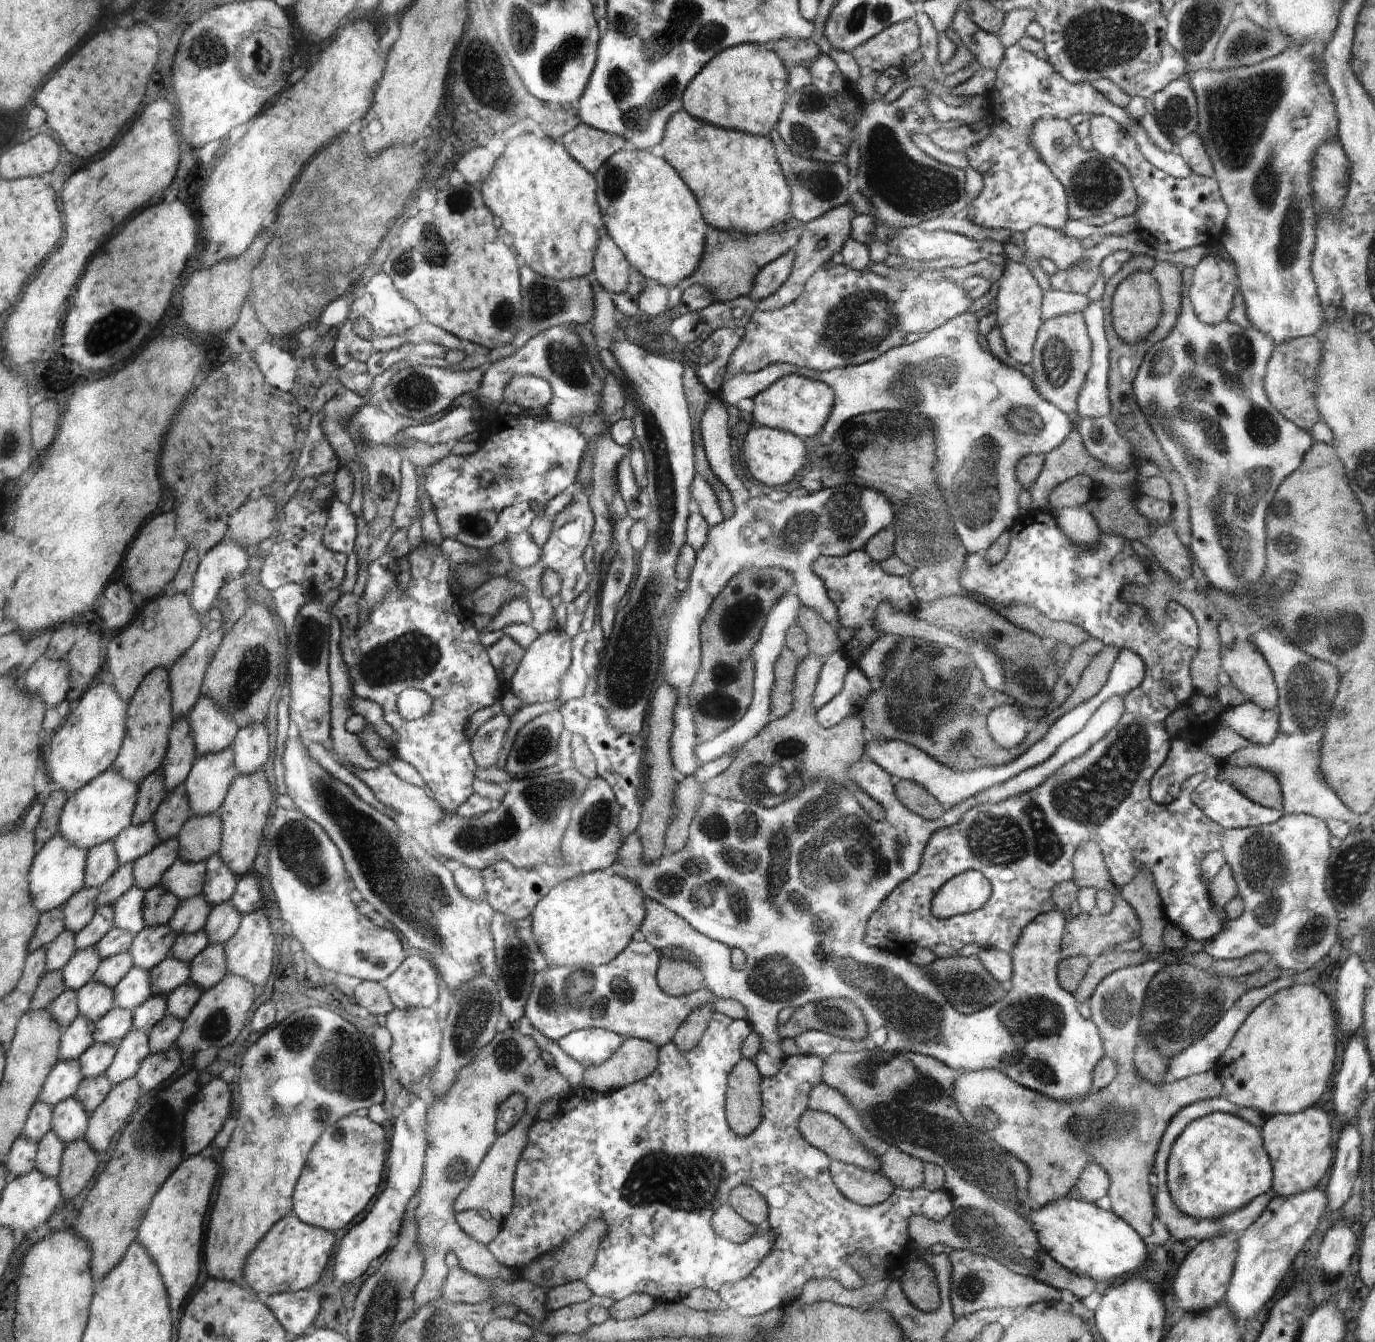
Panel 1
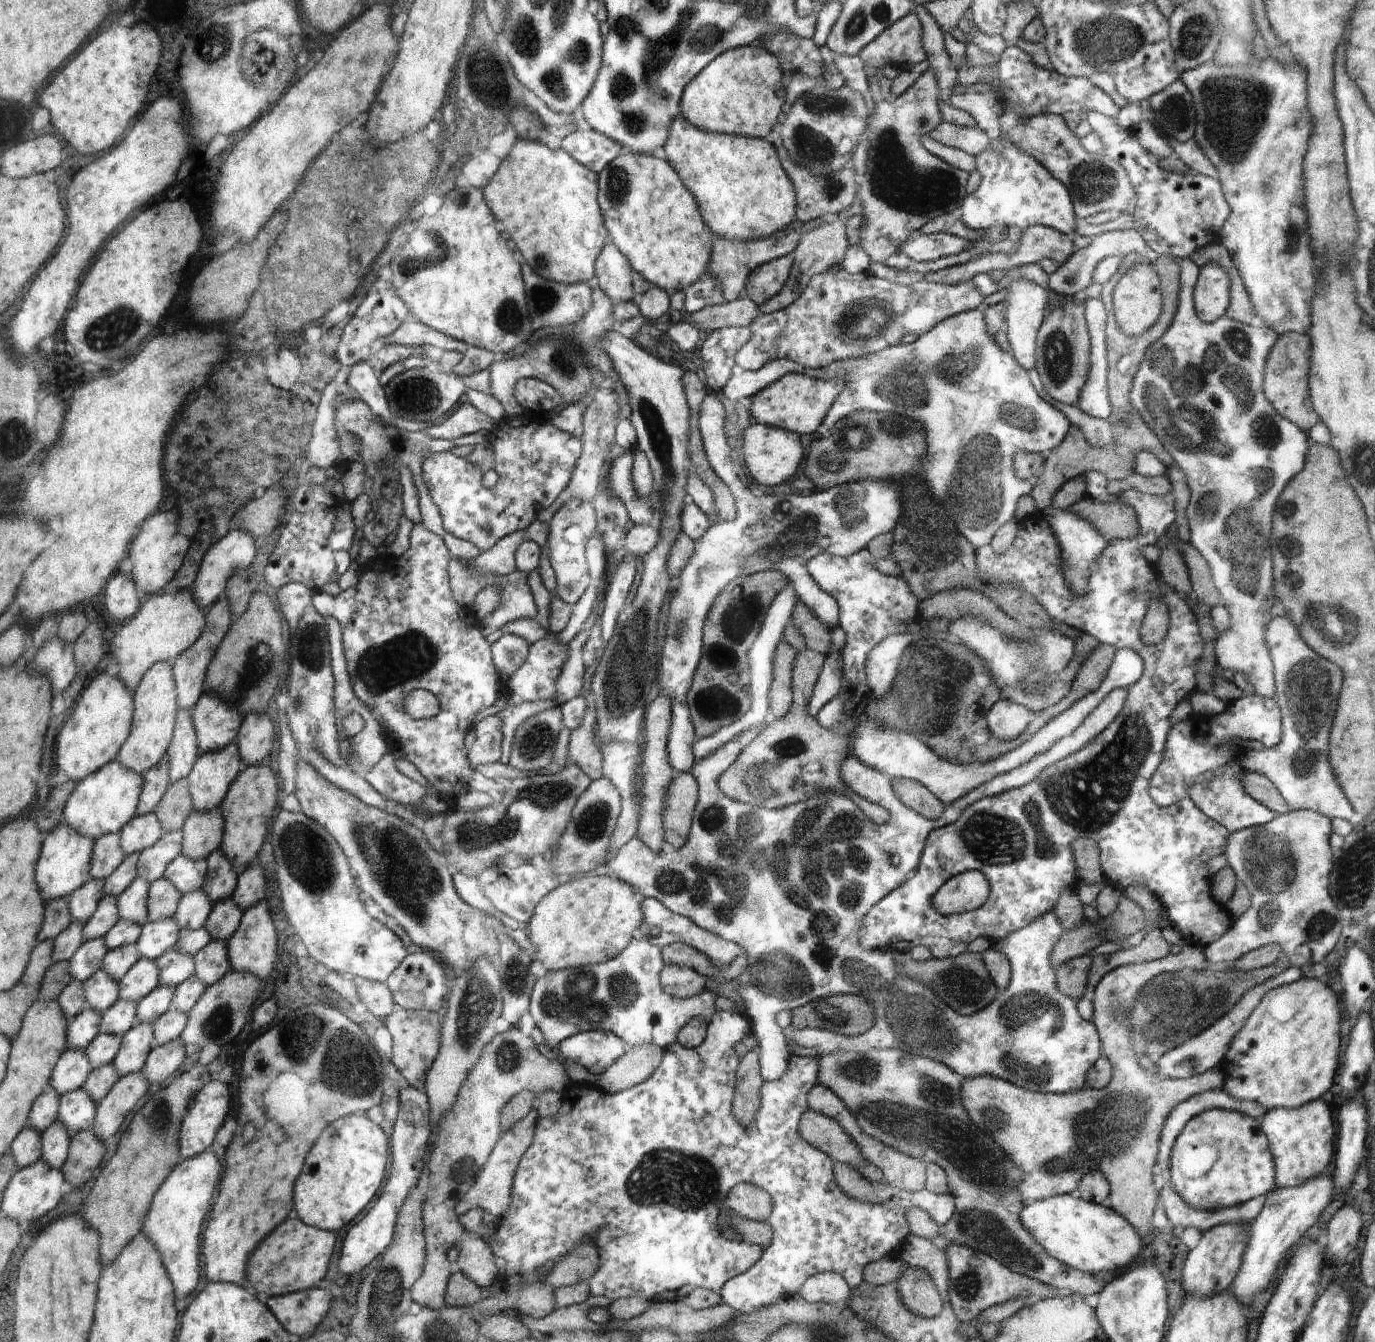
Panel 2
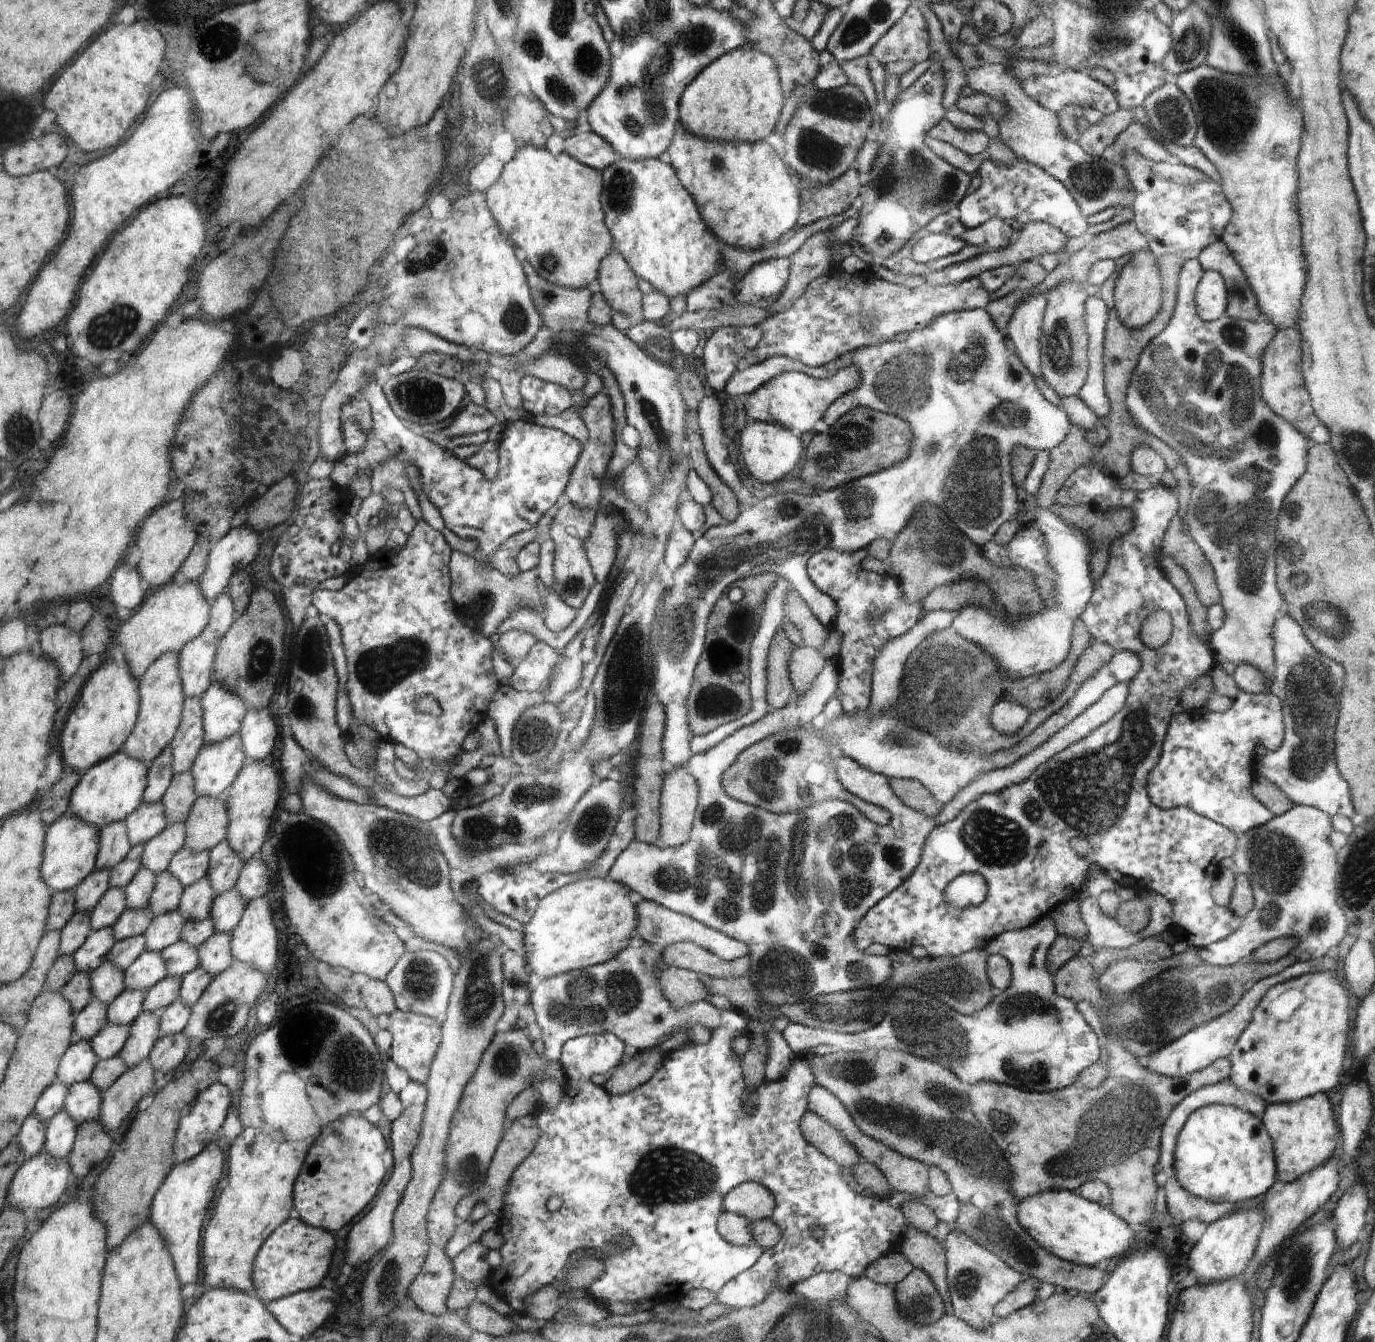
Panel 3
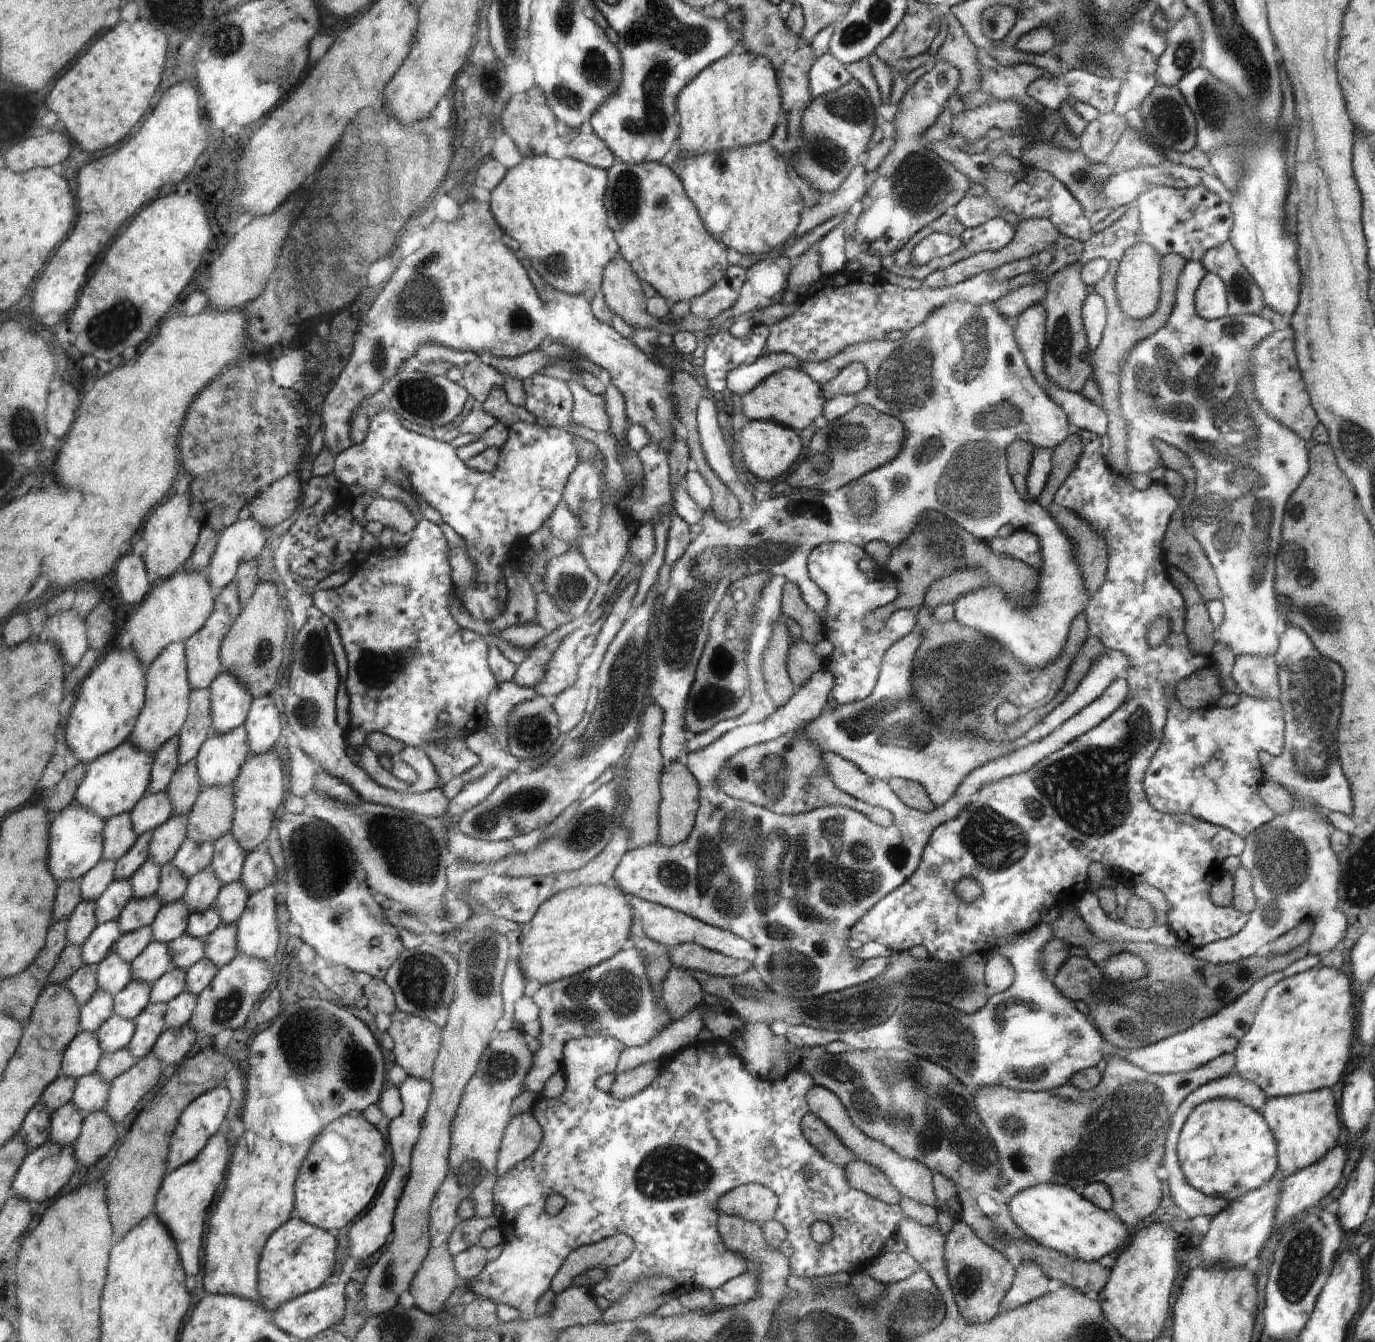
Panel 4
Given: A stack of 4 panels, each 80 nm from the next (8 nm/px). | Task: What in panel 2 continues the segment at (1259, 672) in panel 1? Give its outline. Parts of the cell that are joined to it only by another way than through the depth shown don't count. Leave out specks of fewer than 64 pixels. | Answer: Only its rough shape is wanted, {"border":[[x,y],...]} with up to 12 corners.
{"border":[[1200,269],[1130,402],[1186,477],[1230,628],[1275,698],[1272,514],[1308,434],[1263,392],[1278,335],[1202,322]]}

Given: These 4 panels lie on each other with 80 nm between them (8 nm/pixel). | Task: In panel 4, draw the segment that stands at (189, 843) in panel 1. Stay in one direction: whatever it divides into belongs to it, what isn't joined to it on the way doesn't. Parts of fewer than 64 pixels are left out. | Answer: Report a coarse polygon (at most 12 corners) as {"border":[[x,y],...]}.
{"border":[[212,785],[187,815],[186,838],[198,844],[230,832],[232,785]]}

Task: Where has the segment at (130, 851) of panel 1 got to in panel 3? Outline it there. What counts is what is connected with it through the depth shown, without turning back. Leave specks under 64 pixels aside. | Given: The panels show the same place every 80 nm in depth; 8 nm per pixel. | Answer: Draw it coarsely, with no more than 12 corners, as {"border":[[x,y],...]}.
{"border":[[162,802],[141,803],[124,821],[130,846],[168,825]]}

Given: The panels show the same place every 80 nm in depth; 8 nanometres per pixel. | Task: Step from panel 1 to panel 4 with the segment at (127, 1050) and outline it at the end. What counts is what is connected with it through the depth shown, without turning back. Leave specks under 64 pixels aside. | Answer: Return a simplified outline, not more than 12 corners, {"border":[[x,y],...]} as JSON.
{"border":[[149,1003],[134,1018],[127,1048],[136,1060],[163,1034],[166,1006]]}

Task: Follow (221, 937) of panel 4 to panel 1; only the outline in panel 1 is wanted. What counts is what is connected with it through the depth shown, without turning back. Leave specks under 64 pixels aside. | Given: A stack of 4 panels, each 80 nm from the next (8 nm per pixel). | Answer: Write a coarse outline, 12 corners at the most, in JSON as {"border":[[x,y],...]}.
{"border":[[209,944],[189,963],[204,991],[227,975],[225,950]]}

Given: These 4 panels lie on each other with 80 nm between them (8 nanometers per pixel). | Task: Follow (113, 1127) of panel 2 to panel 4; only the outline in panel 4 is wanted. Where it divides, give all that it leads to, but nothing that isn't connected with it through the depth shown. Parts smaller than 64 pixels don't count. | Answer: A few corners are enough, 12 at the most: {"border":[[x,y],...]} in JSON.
{"border":[[151,1051],[110,1083],[106,1114],[121,1123],[160,1080]]}

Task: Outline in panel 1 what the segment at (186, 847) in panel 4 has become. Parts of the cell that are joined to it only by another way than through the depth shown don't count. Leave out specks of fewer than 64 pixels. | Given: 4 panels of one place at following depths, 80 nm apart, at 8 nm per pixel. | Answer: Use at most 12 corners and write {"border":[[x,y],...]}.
{"border":[[177,858],[161,884],[181,901],[202,894],[206,862]]}

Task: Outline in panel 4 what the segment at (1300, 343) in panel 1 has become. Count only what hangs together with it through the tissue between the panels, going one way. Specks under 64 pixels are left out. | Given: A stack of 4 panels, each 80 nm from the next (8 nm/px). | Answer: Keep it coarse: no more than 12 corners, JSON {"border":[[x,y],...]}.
{"border":[[1294,330],[1250,350],[1260,406],[1311,443],[1319,424],[1298,367]]}

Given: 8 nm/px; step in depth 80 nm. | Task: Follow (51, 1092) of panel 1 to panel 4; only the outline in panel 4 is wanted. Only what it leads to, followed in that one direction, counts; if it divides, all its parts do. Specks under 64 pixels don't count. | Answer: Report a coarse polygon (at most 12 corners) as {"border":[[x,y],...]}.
{"border":[[82,1032],[66,1052],[63,1074],[82,1079],[103,1056],[92,1032]]}

